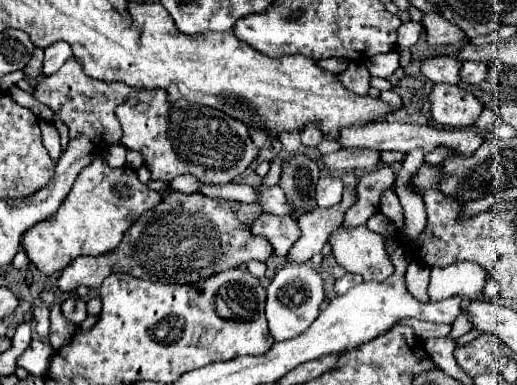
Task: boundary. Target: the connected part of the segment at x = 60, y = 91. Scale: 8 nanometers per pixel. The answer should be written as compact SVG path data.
M72 57L72 59L68 59L68 63L64 63L64 67L60 71L38 81L34 97L40 103L48 105L58 115L58 119L68 125L70 139L74 139L76 135L86 135L86 137L90 137L90 141L98 149L98 153L104 153L110 147L110 145L106 145L106 139L110 139L112 143L120 143L120 123L116 121L114 109L116 109L116 105L120 105L120 101L124 101L124 97L130 91L138 91L138 89L120 85L120 83L98 81L98 79L84 75L80 69L80 63Z

